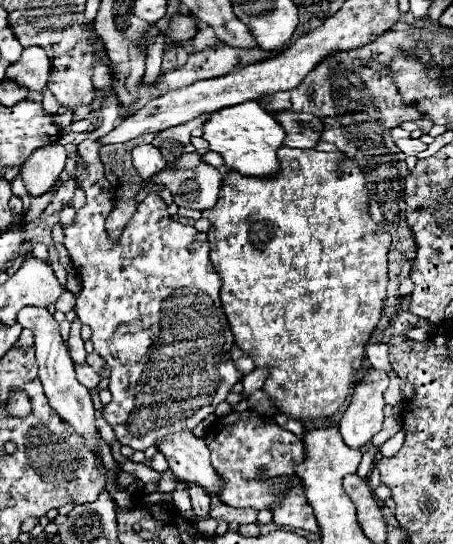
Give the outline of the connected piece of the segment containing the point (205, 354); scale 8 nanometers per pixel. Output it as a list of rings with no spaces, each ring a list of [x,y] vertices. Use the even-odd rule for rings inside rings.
[[[103,61],[95,63],[93,85],[97,91],[103,91],[103,101],[99,107],[101,123],[79,145],[79,155],[83,159],[83,165],[77,165],[77,179],[79,179],[79,187],[87,195],[87,203],[81,211],[77,211],[75,223],[65,229],[65,247],[69,251],[73,265],[81,275],[81,293],[77,297],[77,307],[75,307],[77,317],[81,323],[93,329],[91,341],[94,350],[107,361],[111,371],[109,391],[113,399],[109,405],[105,405],[103,417],[113,427],[119,443],[129,445],[133,449],[147,449],[151,445],[157,445],[159,439],[171,433],[193,431],[227,397],[231,387],[241,379],[241,373],[235,369],[229,357],[229,349],[233,345],[231,329],[219,301],[221,279],[215,273],[211,261],[207,261],[209,255],[207,235],[199,233],[191,225],[181,225],[179,221],[171,219],[171,215],[167,213],[167,203],[159,197],[159,193],[149,193],[145,201],[139,203],[137,211],[123,227],[121,237],[117,241],[113,241],[105,231],[105,221],[113,209],[113,199],[109,193],[109,181],[105,181],[103,165],[99,161],[97,139],[113,129],[115,119],[119,117],[119,103],[117,97],[111,93],[111,73]],[[134,325],[143,327],[151,335],[153,345],[149,347],[147,355],[141,361],[121,363],[117,353],[114,353],[113,333],[119,331],[121,327],[134,327]],[[160,333],[165,337],[171,337],[173,341],[167,343],[163,337],[160,337]],[[105,344],[108,345],[106,354],[112,357],[104,357]]]

